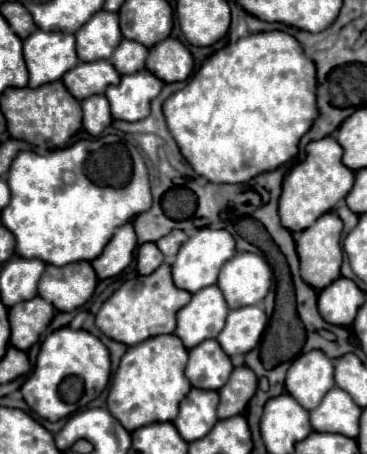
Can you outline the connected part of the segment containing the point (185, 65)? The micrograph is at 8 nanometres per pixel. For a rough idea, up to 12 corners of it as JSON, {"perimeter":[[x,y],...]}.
{"perimeter":[[179,39],[149,49],[147,69],[165,83],[185,81],[193,57]]}

